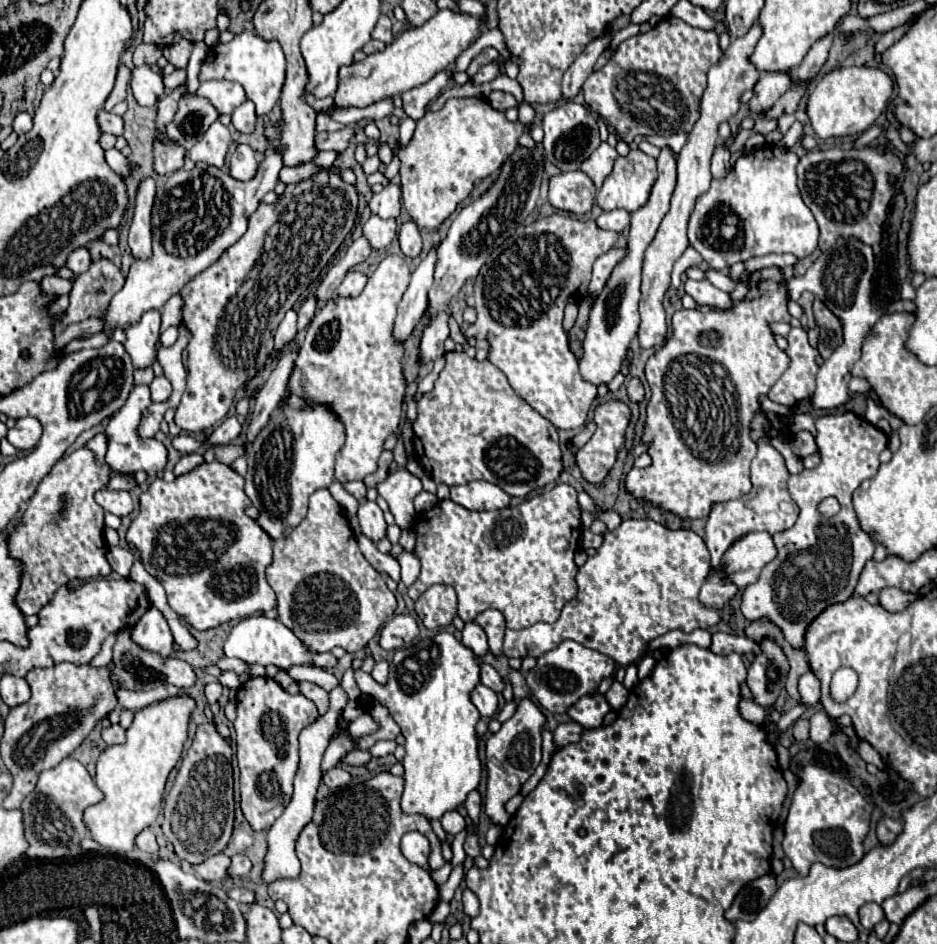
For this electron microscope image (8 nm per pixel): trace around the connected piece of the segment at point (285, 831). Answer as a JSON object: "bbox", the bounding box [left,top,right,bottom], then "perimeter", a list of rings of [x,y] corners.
{"bbox":[263,686,347,884],"perimeter":[[[337,686],[335,690],[329,692],[331,696],[331,706],[327,710],[325,716],[319,716],[313,724],[309,724],[301,734],[299,734],[299,744],[301,744],[301,762],[299,762],[299,772],[295,776],[295,792],[291,796],[289,806],[285,808],[285,812],[275,820],[275,824],[269,828],[267,832],[267,842],[269,842],[269,850],[267,850],[267,858],[265,858],[265,872],[263,872],[263,880],[269,884],[277,878],[297,878],[299,876],[299,858],[295,856],[295,842],[299,832],[305,828],[305,824],[311,820],[313,816],[313,808],[315,808],[315,792],[317,786],[321,782],[321,758],[323,752],[329,746],[329,740],[337,728],[337,718],[341,708],[345,708],[347,704],[347,694],[341,686]]]}

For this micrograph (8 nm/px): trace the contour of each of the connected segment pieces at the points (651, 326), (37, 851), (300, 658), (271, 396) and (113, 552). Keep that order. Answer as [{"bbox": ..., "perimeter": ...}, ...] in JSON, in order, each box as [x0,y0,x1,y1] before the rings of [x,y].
[{"bbox":[639,24,761,348],"perimeter":[[[753,24],[753,28],[741,36],[731,40],[729,48],[723,52],[723,56],[719,58],[717,64],[711,66],[711,70],[707,72],[707,88],[705,94],[701,98],[701,116],[695,122],[693,130],[687,134],[687,144],[681,148],[679,152],[679,160],[677,160],[677,188],[673,192],[671,198],[671,210],[667,212],[667,216],[663,218],[655,240],[651,242],[651,246],[645,252],[645,262],[643,262],[643,284],[641,284],[641,304],[639,304],[639,312],[641,312],[641,326],[639,326],[639,344],[641,348],[655,348],[661,346],[665,342],[667,336],[667,324],[665,324],[665,308],[663,308],[663,298],[665,292],[671,284],[671,270],[675,260],[687,250],[689,240],[687,240],[687,222],[689,216],[693,212],[695,200],[709,190],[711,184],[711,172],[709,172],[709,162],[713,156],[713,150],[719,142],[719,134],[717,134],[717,126],[719,122],[727,122],[737,110],[739,110],[739,98],[745,90],[751,90],[755,86],[755,82],[759,80],[759,70],[749,62],[749,56],[755,50],[757,40],[761,38],[761,26]]]},{"bbox":[21,758,103,858],"perimeter":[[[65,758],[61,764],[57,764],[51,770],[43,770],[39,776],[39,782],[35,790],[23,800],[21,812],[25,818],[25,838],[29,842],[29,850],[25,852],[29,858],[65,858],[65,856],[77,856],[81,854],[81,840],[89,834],[87,826],[83,824],[83,810],[91,804],[101,802],[103,794],[89,776],[87,768],[75,760],[75,758]]]},{"bbox":[225,616,337,670],"perimeter":[[[249,616],[241,620],[237,626],[233,626],[231,634],[225,640],[225,656],[239,658],[247,664],[261,664],[261,666],[275,664],[281,670],[287,670],[289,666],[295,664],[309,664],[309,662],[315,662],[319,668],[333,668],[337,664],[337,658],[333,654],[311,654],[297,636],[289,634],[289,628],[283,626],[281,620],[267,618],[267,616]]]},{"bbox":[247,346,297,442],"perimeter":[[[291,346],[289,352],[283,352],[279,356],[279,360],[277,360],[277,364],[275,364],[269,380],[259,390],[259,394],[255,398],[255,406],[253,406],[251,418],[249,418],[249,430],[247,430],[247,440],[249,442],[253,442],[253,438],[265,426],[265,422],[269,422],[271,412],[283,400],[283,394],[285,394],[287,380],[289,380],[289,374],[293,370],[295,358],[297,358],[297,346]]]},{"bbox":[107,546,133,578],"perimeter":[[[115,546],[115,548],[109,550],[107,560],[109,560],[111,568],[113,568],[119,576],[129,578],[129,572],[131,572],[131,566],[133,566],[133,554],[131,554],[129,550]]]}]

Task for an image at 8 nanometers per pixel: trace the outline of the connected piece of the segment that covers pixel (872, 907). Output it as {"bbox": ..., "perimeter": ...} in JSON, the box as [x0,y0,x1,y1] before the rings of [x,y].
{"bbox":[859,902,885,928],"perimeter":[[[867,902],[859,910],[859,920],[861,920],[861,926],[863,928],[873,928],[883,918],[885,918],[885,912],[883,912],[883,908],[877,902]]]}

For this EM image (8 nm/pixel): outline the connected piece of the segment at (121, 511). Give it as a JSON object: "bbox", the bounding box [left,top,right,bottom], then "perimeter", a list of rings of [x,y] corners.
{"bbox":[95,488,133,518],"perimeter":[[[103,488],[95,494],[95,502],[105,512],[111,512],[119,518],[131,514],[131,510],[133,510],[133,500],[131,500],[129,492],[125,492],[125,490],[107,490],[107,488]]]}

